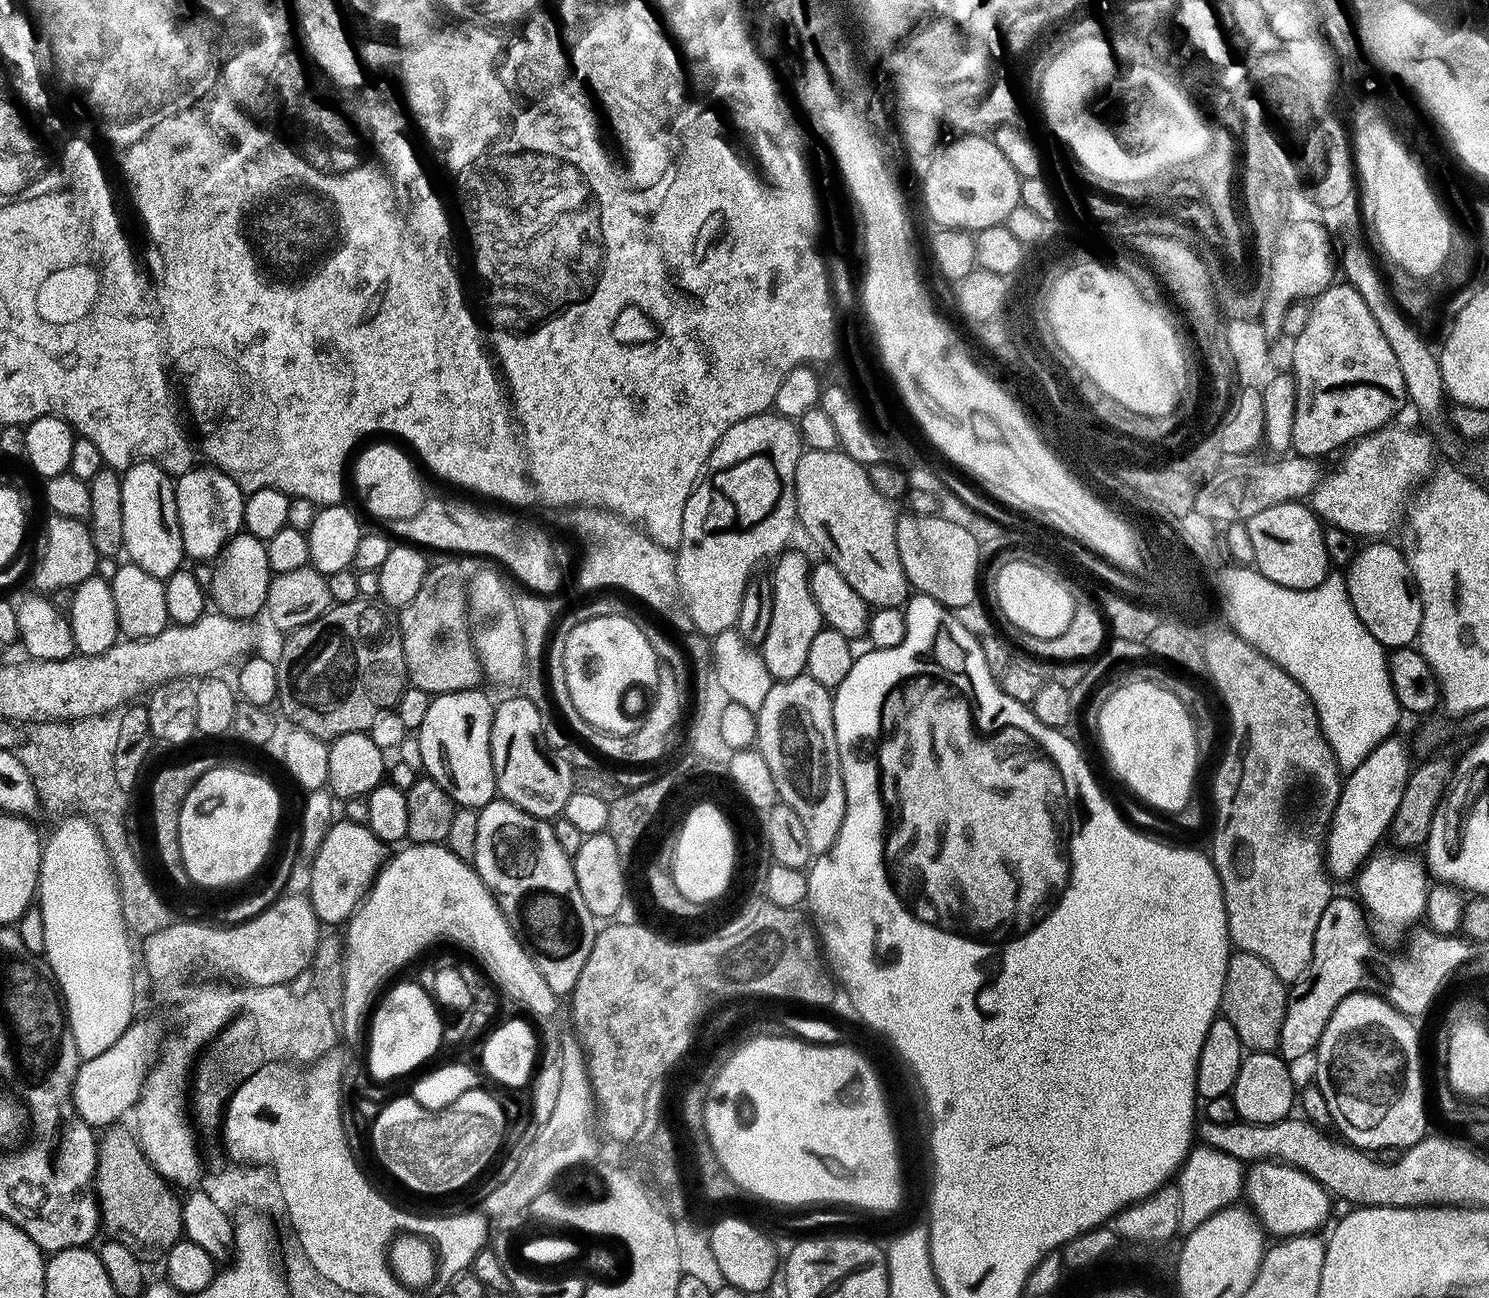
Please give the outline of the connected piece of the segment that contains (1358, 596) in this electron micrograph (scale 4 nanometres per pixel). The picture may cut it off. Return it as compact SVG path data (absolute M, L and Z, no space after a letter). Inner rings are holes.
M1368 542L1348 564L1346 579L1354 614L1378 638L1385 649L1407 648L1419 637L1422 626L1422 602L1410 566L1395 543Z

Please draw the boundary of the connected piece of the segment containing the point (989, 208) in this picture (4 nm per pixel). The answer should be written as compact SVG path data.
M964 134L961 137L961 140L950 141L944 149L940 148L931 157L926 168L928 173L924 176L924 204L936 226L963 228L965 232L977 234L983 228L1003 225L1010 210L1021 207L1019 186L1022 178L1016 173L1014 166L1010 166L1002 150L998 150L995 139L987 135Z

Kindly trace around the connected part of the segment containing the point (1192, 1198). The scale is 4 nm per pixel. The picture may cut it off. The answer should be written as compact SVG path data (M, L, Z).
M1203 1142L1189 1148L1188 1157L1180 1165L1180 1171L1174 1180L1180 1203L1181 1229L1185 1233L1192 1232L1198 1226L1202 1226L1206 1218L1239 1201L1236 1199L1241 1199L1245 1175L1245 1165L1238 1158L1222 1150L1209 1148Z

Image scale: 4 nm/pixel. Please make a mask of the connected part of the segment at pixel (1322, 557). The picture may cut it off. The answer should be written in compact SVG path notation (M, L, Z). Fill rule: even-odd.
M1287 500L1278 506L1266 506L1266 510L1258 510L1258 514L1246 523L1250 546L1254 550L1254 567L1270 578L1270 582L1278 582L1278 586L1286 586L1290 590L1310 590L1329 576L1325 529L1320 517L1307 503Z

